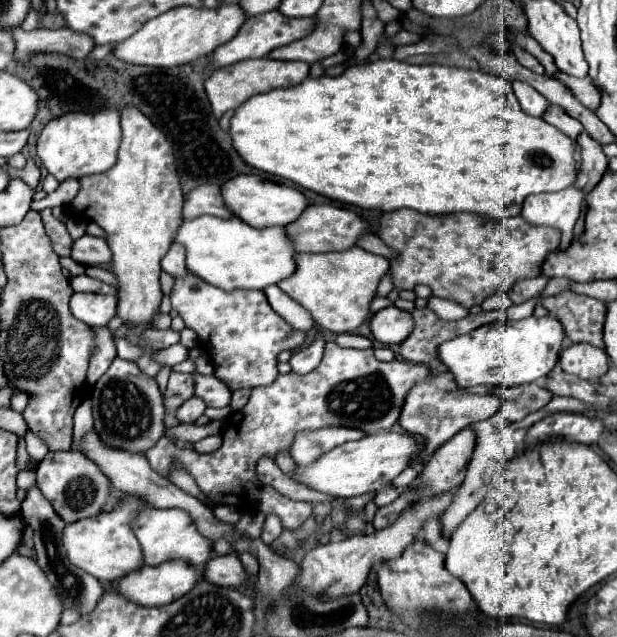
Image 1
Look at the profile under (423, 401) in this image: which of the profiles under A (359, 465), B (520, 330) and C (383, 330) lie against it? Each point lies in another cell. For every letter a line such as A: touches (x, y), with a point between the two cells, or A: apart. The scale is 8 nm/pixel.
A: touches (410, 434)
B: touches (456, 380)
C: apart

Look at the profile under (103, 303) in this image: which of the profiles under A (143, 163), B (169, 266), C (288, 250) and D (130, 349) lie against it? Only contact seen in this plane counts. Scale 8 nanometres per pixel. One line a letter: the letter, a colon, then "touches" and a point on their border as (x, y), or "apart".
A: touches (117, 304)
B: apart
C: apart
D: apart

